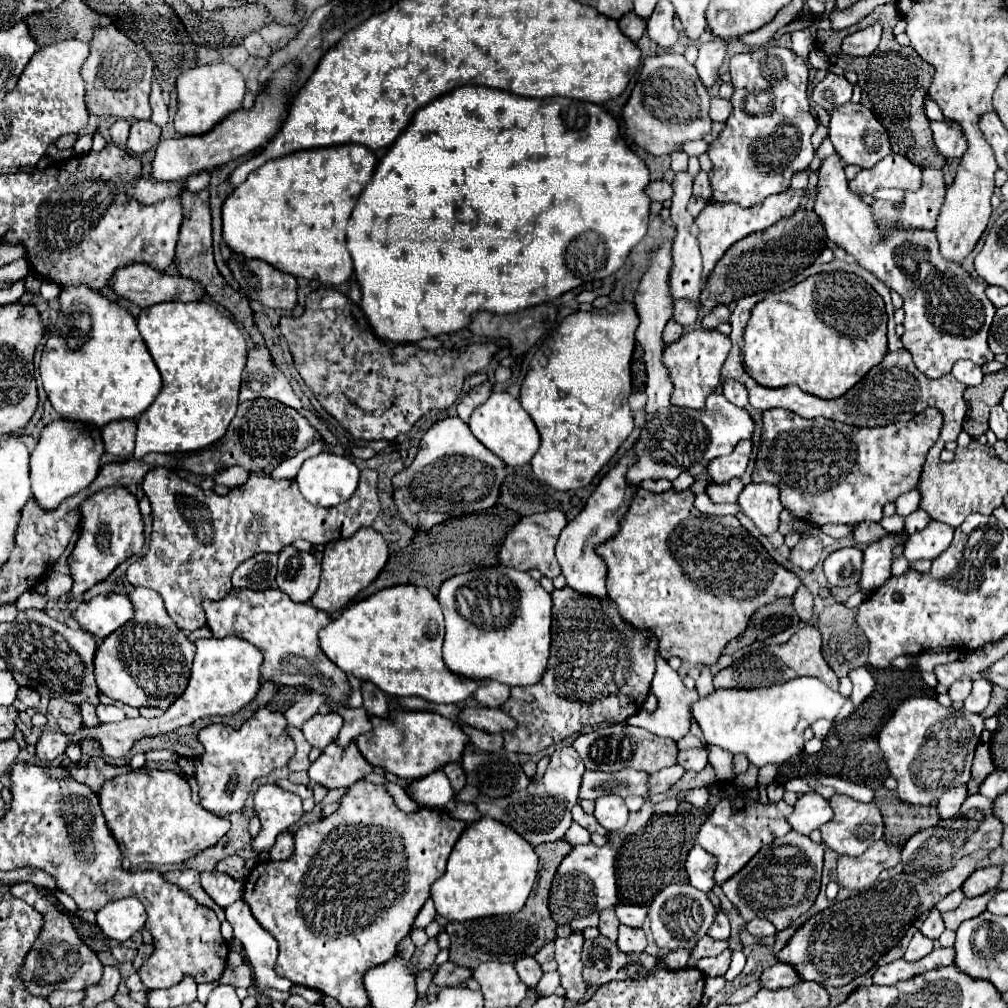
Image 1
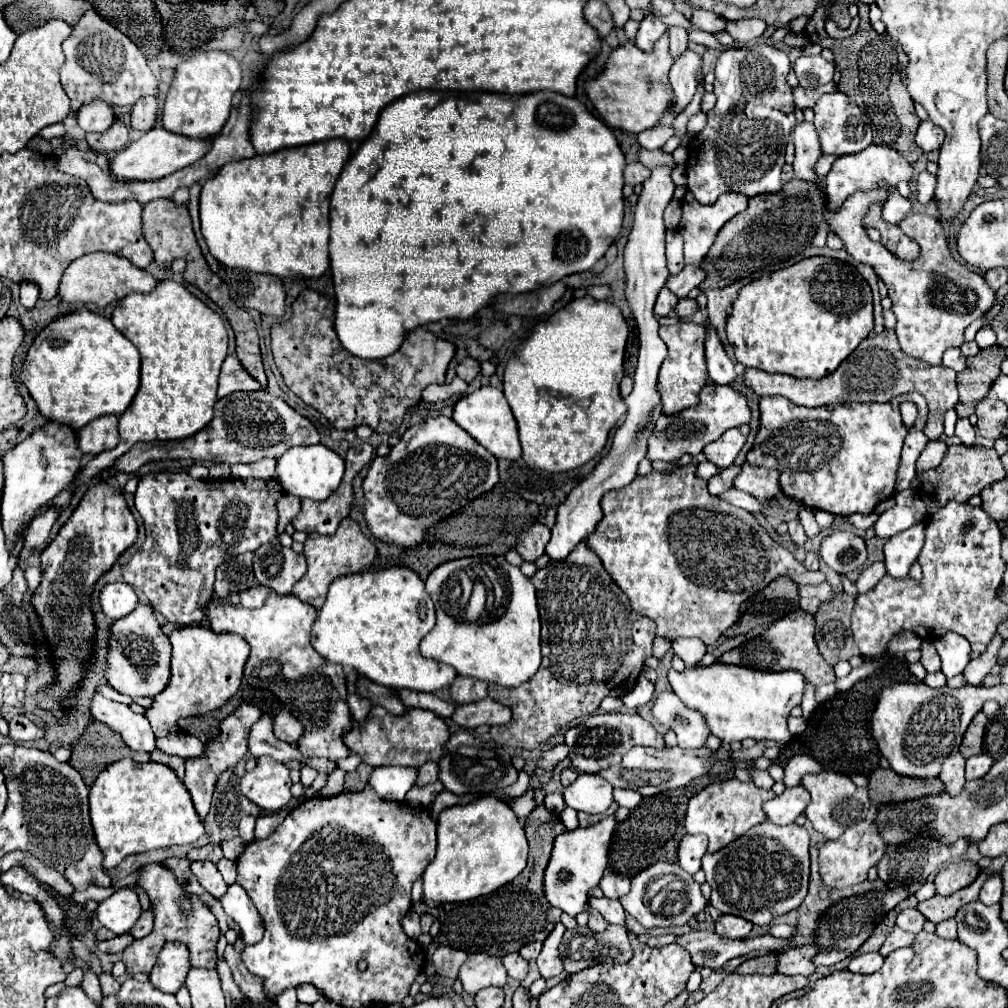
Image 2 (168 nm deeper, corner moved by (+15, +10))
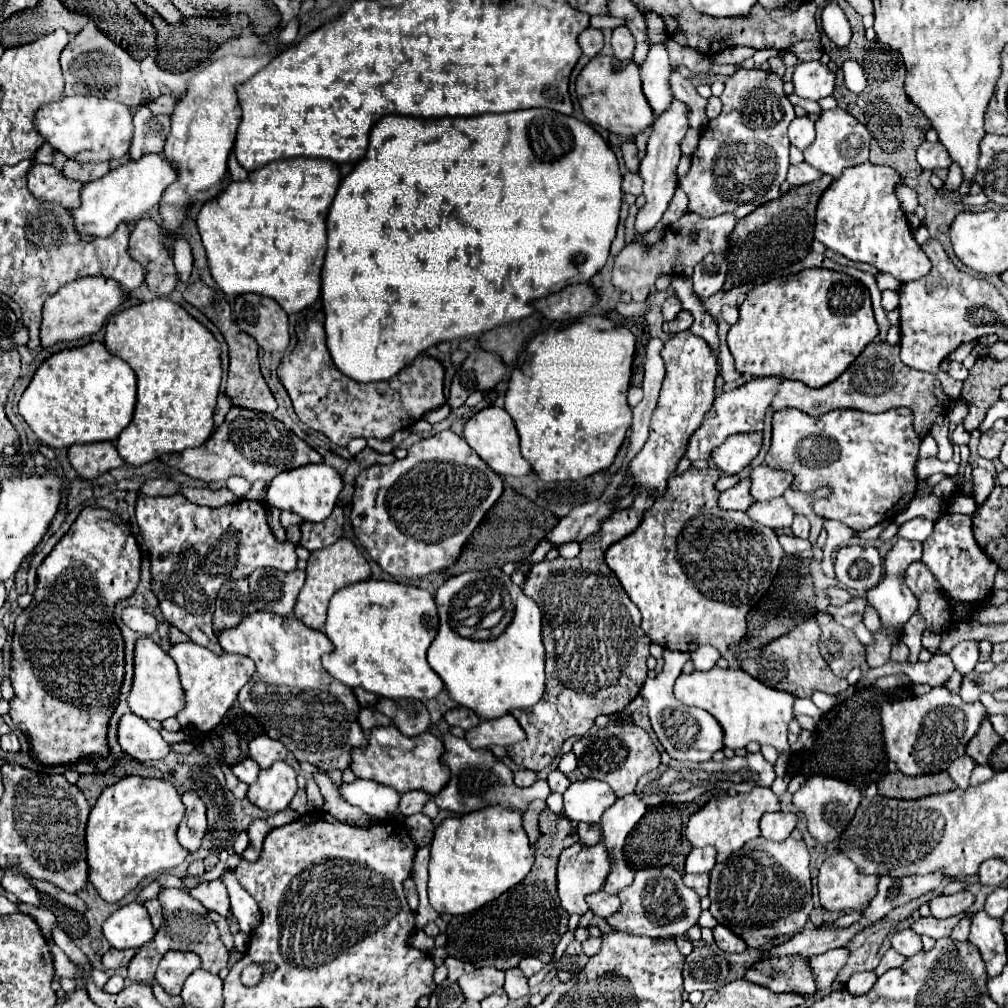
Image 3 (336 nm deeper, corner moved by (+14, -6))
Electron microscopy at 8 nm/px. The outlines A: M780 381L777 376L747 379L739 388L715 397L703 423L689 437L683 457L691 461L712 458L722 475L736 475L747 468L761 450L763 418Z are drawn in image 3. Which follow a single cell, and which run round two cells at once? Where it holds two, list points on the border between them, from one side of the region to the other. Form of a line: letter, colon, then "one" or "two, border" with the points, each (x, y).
A: two, border (760, 431), (730, 435), (712, 450), (710, 457)

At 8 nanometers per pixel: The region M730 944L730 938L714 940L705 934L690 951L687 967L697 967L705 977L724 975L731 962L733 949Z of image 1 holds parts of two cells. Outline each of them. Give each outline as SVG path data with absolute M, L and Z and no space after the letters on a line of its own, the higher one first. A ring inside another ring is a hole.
M707 934L695 946L693 946L690 951L690 960L688 960L687 967L697 967L697 962L703 958L718 956L724 950L727 950L730 947L731 941L730 938L726 940L714 940Z
M729 948L721 952L718 956L703 958L696 964L698 970L701 970L705 977L724 975L729 969L732 951L733 949Z

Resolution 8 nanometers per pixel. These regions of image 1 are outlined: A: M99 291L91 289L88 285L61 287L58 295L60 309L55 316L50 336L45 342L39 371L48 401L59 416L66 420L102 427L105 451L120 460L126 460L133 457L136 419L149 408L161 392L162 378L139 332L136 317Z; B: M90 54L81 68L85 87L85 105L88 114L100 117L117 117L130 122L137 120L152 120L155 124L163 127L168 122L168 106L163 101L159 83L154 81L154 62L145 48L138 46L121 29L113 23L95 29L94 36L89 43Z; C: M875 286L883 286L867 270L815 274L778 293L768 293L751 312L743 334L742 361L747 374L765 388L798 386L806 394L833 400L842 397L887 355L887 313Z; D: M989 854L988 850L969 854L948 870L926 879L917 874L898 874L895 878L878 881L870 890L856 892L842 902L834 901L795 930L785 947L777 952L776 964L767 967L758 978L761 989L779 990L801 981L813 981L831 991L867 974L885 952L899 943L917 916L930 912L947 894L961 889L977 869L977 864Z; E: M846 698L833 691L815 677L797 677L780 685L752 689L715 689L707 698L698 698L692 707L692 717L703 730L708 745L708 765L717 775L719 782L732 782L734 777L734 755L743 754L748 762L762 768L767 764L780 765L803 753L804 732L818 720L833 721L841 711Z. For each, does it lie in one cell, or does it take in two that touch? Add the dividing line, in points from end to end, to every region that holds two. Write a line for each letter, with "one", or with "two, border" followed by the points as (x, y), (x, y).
A: two, border (135, 420), (123, 418), (121, 420), (108, 421), (101, 426)
B: two, border (154, 81), (151, 84), (148, 98), (151, 109), (150, 119)
C: one
D: two, border (777, 962), (787, 962), (802, 980)
E: two, border (708, 746), (711, 744), (716, 745), (733, 755)

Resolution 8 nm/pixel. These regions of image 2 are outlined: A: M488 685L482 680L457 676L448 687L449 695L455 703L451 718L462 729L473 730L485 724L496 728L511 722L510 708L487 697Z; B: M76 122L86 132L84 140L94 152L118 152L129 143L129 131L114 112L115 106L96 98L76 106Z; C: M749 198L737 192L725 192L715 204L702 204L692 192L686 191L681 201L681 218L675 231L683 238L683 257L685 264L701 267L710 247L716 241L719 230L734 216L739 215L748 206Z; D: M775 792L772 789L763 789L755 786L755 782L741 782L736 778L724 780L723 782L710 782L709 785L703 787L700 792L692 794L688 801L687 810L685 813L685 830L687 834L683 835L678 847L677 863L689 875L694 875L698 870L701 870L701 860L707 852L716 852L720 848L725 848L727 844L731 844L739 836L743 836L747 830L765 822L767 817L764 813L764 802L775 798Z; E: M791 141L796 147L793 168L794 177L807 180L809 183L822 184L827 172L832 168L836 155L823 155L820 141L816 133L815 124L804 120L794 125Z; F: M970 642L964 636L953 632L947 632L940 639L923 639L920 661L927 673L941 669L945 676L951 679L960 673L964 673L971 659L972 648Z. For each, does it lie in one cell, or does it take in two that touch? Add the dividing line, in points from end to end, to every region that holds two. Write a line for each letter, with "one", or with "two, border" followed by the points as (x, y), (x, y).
A: two, border (487, 697), (478, 701), (455, 705)
B: two, border (117, 119), (104, 131), (86, 133)
C: one
D: two, border (687, 834), (703, 834), (707, 838), (707, 850)
E: two, border (822, 154), (814, 163), (814, 173), (822, 182)
F: two, border (933, 641), (933, 645), (939, 655), (941, 668)

